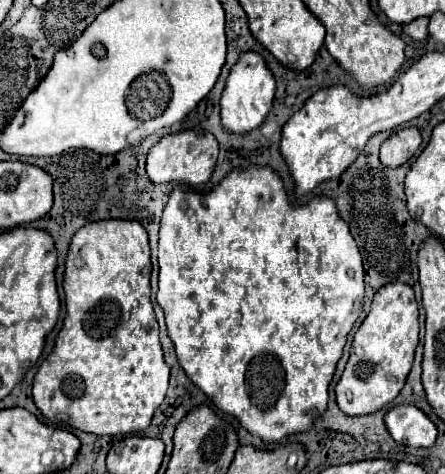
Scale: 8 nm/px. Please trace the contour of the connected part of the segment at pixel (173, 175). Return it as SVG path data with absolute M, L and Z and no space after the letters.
M177 131L163 135L147 153L147 175L153 183L181 181L193 187L199 187L209 181L215 161L217 161L217 141L209 131Z

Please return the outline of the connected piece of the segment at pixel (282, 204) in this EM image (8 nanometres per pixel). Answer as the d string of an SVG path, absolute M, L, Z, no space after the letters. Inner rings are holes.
M251 165L247 169L233 169L223 181L219 181L209 193L185 191L177 185L163 209L161 229L159 229L159 289L157 303L165 311L167 331L175 343L175 351L187 377L209 395L209 399L225 413L237 417L241 425L259 435L263 441L279 441L291 433L307 431L313 419L327 409L327 389L333 379L337 361L341 359L349 331L353 329L357 317L363 309L363 257L353 241L349 225L339 217L337 205L329 197L315 197L305 205L291 203L283 179L271 165Z

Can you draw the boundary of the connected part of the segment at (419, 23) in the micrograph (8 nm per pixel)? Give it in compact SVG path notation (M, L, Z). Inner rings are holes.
M419 17L419 19L411 21L411 23L407 23L403 29L411 39L423 41L427 37L427 23L429 23L429 17Z

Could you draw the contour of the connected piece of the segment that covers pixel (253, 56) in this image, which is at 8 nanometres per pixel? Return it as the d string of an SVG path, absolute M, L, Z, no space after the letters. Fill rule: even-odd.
M243 53L239 61L231 67L229 77L225 81L225 89L221 95L221 123L227 131L247 133L263 123L267 117L275 95L275 79L265 59L259 53Z

